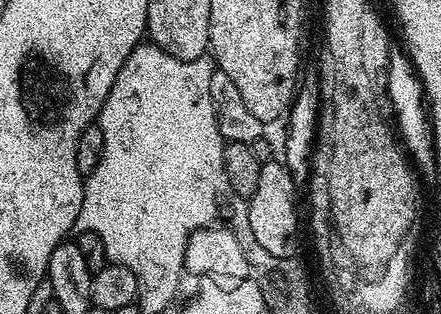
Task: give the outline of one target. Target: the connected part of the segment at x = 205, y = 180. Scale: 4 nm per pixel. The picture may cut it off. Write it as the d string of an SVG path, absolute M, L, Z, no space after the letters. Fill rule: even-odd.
M140 42L121 66L121 70L109 90L109 98L105 98L97 117L97 125L101 134L104 135L104 148L96 168L86 177L83 185L83 201L81 202L78 227L84 232L97 233L107 251L108 261L117 258L117 254L121 254L125 258L125 262L120 262L120 265L133 270L133 274L139 280L153 282L153 286L161 284L161 288L163 288L163 284L169 284L175 278L177 266L181 266L184 262L189 237L199 228L208 227L212 222L218 221L215 219L219 215L223 215L227 219L224 221L227 222L237 222L233 220L243 222L247 219L247 200L233 191L223 174L223 145L225 141L222 134L219 133L213 98L209 94L209 78L212 71L213 64L210 59L179 60L176 56L171 56L165 50L158 48L156 44Z

